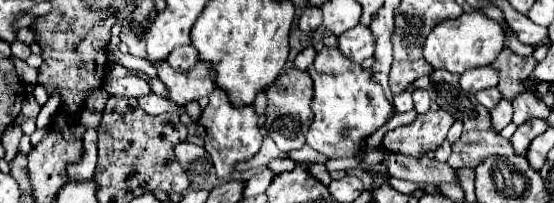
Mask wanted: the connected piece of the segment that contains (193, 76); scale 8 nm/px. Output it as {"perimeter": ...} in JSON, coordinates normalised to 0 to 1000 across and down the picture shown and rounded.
{"perimeter":[[[292,305],[285,335],[289,394],[300,414],[307,453],[307,493],[321,512],[339,512],[347,493],[361,493],[375,473],[383,443],[390,443],[386,404],[379,404],[379,325],[372,305],[357,305],[343,355],[314,355],[300,305]]]}

